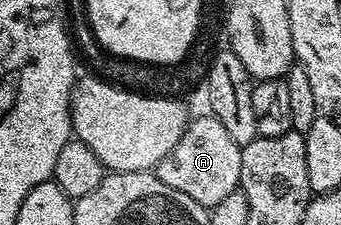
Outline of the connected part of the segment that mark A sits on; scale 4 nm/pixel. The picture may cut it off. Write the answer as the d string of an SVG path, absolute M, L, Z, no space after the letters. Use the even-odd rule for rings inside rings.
M204 113L200 119L192 118L188 122L187 131L181 141L177 141L175 148L159 162L153 174L165 181L169 189L178 189L209 209L239 187L241 147L233 141L233 137L229 137L221 121L217 121L210 113Z

